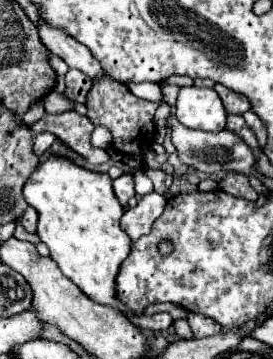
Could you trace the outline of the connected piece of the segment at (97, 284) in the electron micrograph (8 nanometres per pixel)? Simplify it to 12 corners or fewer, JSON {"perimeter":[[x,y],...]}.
{"perimeter":[[49,156],[23,196],[59,270],[97,304],[137,316],[115,278],[133,242],[109,174]]}

